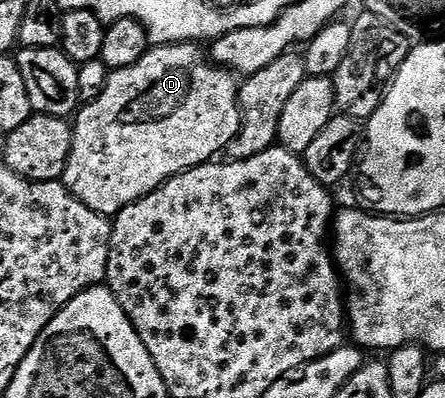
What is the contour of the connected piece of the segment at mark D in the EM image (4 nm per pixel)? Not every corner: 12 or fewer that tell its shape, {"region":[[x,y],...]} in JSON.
{"region":[[154,46],[77,111],[61,181],[116,216],[217,159],[239,79]]}

